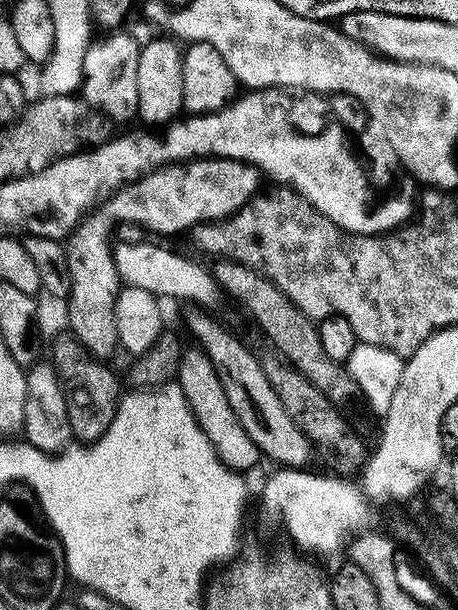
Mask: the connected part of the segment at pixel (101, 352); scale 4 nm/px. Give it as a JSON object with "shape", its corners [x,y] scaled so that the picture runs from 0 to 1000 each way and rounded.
{"shape":[[[461,257],[373,267],[371,272],[349,274],[330,287],[269,307],[199,346],[162,374],[142,400],[153,456],[153,505],[144,510],[144,523],[153,528],[151,548],[210,589],[238,590],[238,582],[260,574],[249,502],[262,475],[262,459],[258,443],[249,439],[245,390],[240,392],[255,366],[301,366],[321,380],[347,379],[354,385],[380,385],[386,379],[413,380],[428,366],[489,359],[544,333],[568,313],[563,287],[568,289],[566,275],[528,267],[522,261]]]}

